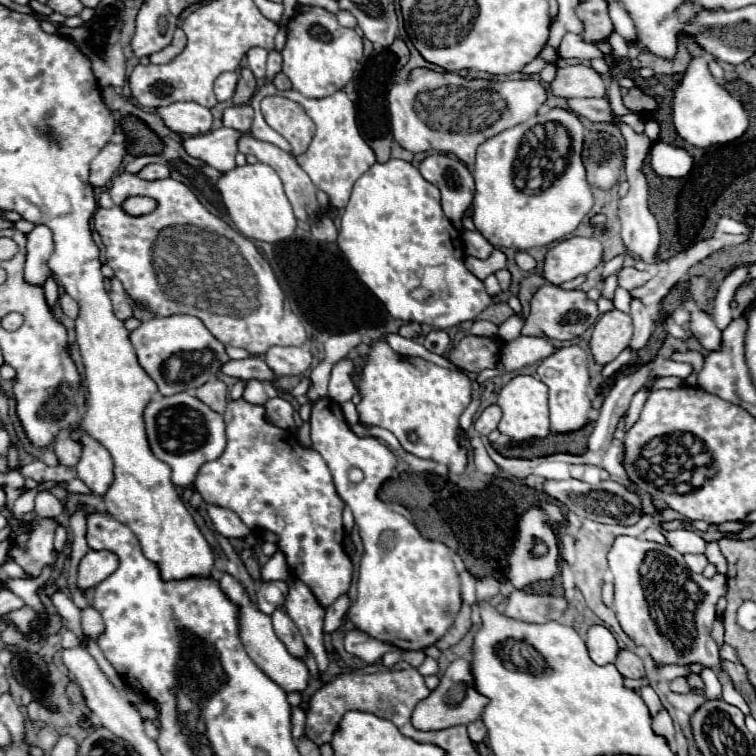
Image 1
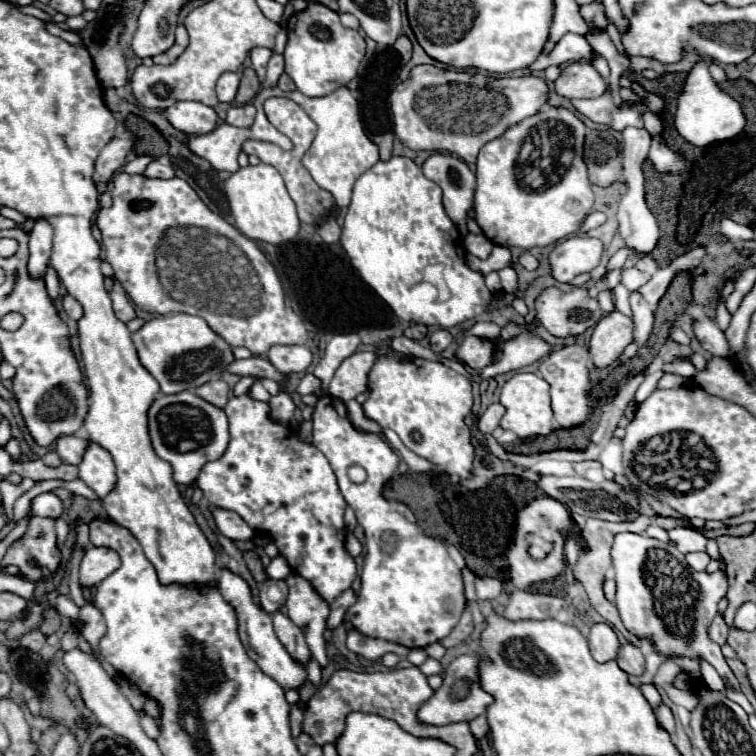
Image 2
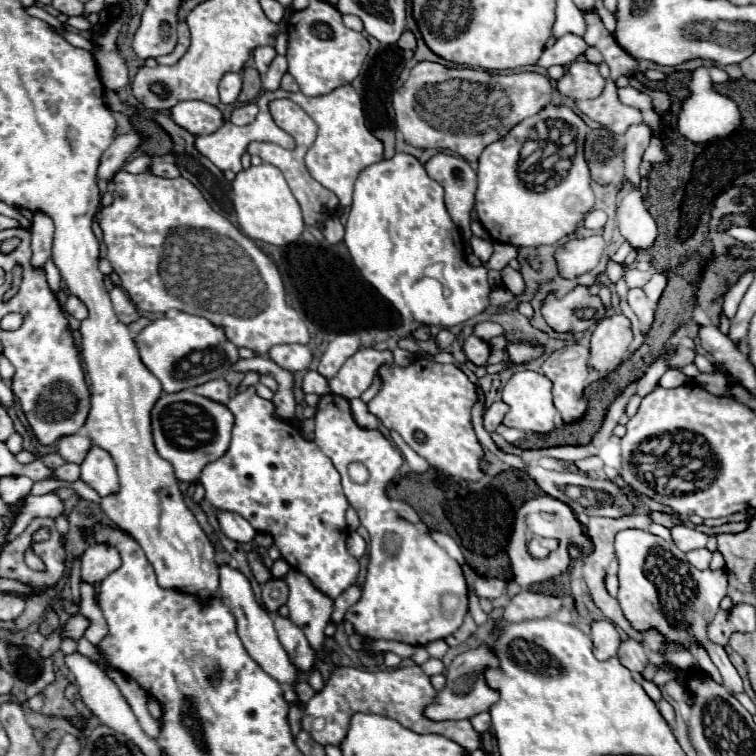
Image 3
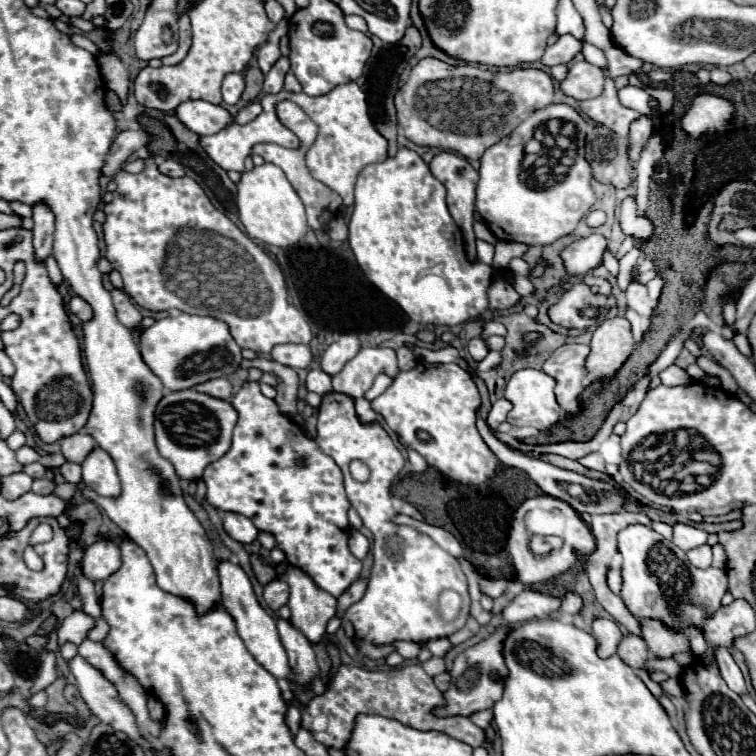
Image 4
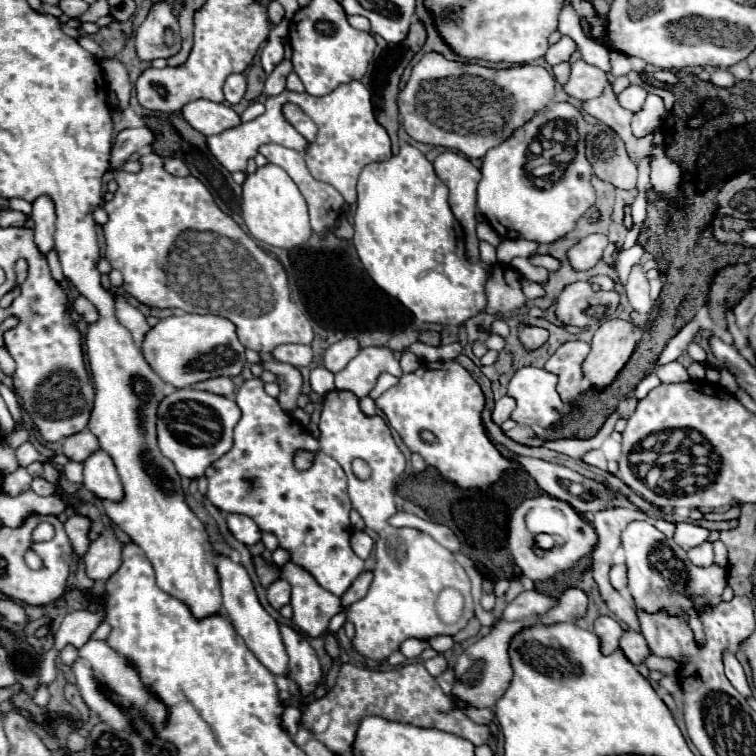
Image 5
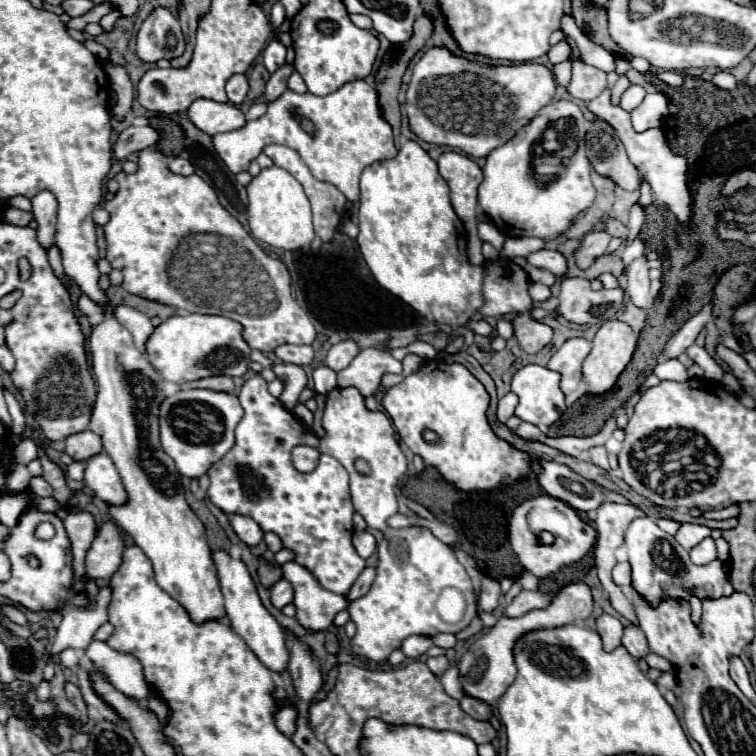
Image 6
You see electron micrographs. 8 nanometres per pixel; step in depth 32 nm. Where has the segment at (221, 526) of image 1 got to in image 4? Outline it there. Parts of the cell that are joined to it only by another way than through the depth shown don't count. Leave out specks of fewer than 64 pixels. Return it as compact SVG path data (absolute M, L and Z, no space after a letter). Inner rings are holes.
M224 512L222 524L224 524L224 530L228 532L228 536L234 538L234 540L238 540L238 542L242 542L242 544L250 544L258 536L256 526L246 516L242 516L242 514Z

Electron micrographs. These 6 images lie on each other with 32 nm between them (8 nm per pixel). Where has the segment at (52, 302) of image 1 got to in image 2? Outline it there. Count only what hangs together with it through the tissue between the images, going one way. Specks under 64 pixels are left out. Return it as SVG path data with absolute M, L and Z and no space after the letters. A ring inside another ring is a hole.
M48 268L48 274L46 274L46 278L44 278L44 284L46 284L48 296L50 296L52 302L56 304L58 298L60 298L60 280L58 280L58 274L54 272L54 268Z

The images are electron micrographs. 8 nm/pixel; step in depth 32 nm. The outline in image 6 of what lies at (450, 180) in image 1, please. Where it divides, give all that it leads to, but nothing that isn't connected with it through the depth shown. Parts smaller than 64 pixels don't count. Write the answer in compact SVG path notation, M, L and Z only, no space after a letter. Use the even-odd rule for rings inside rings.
M444 152L438 160L440 176L450 188L450 202L456 216L464 222L468 234L468 260L472 264L484 264L482 240L476 232L476 210L478 210L478 186L482 182L482 170L460 152Z

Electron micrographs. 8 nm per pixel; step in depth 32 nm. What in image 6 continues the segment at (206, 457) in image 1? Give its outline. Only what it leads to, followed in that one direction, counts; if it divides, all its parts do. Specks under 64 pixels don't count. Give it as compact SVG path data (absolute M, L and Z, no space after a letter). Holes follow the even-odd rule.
M180 390L160 404L160 444L164 446L164 452L176 462L176 468L182 476L200 478L234 446L234 428L240 422L242 414L244 410L234 394L212 390Z

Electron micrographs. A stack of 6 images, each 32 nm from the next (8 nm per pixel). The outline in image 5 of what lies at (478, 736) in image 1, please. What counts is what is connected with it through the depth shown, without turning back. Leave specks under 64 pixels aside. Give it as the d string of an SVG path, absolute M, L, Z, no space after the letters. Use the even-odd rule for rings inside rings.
M468 708L468 718L472 718L472 722L476 724L490 724L494 718L494 712L490 708Z

